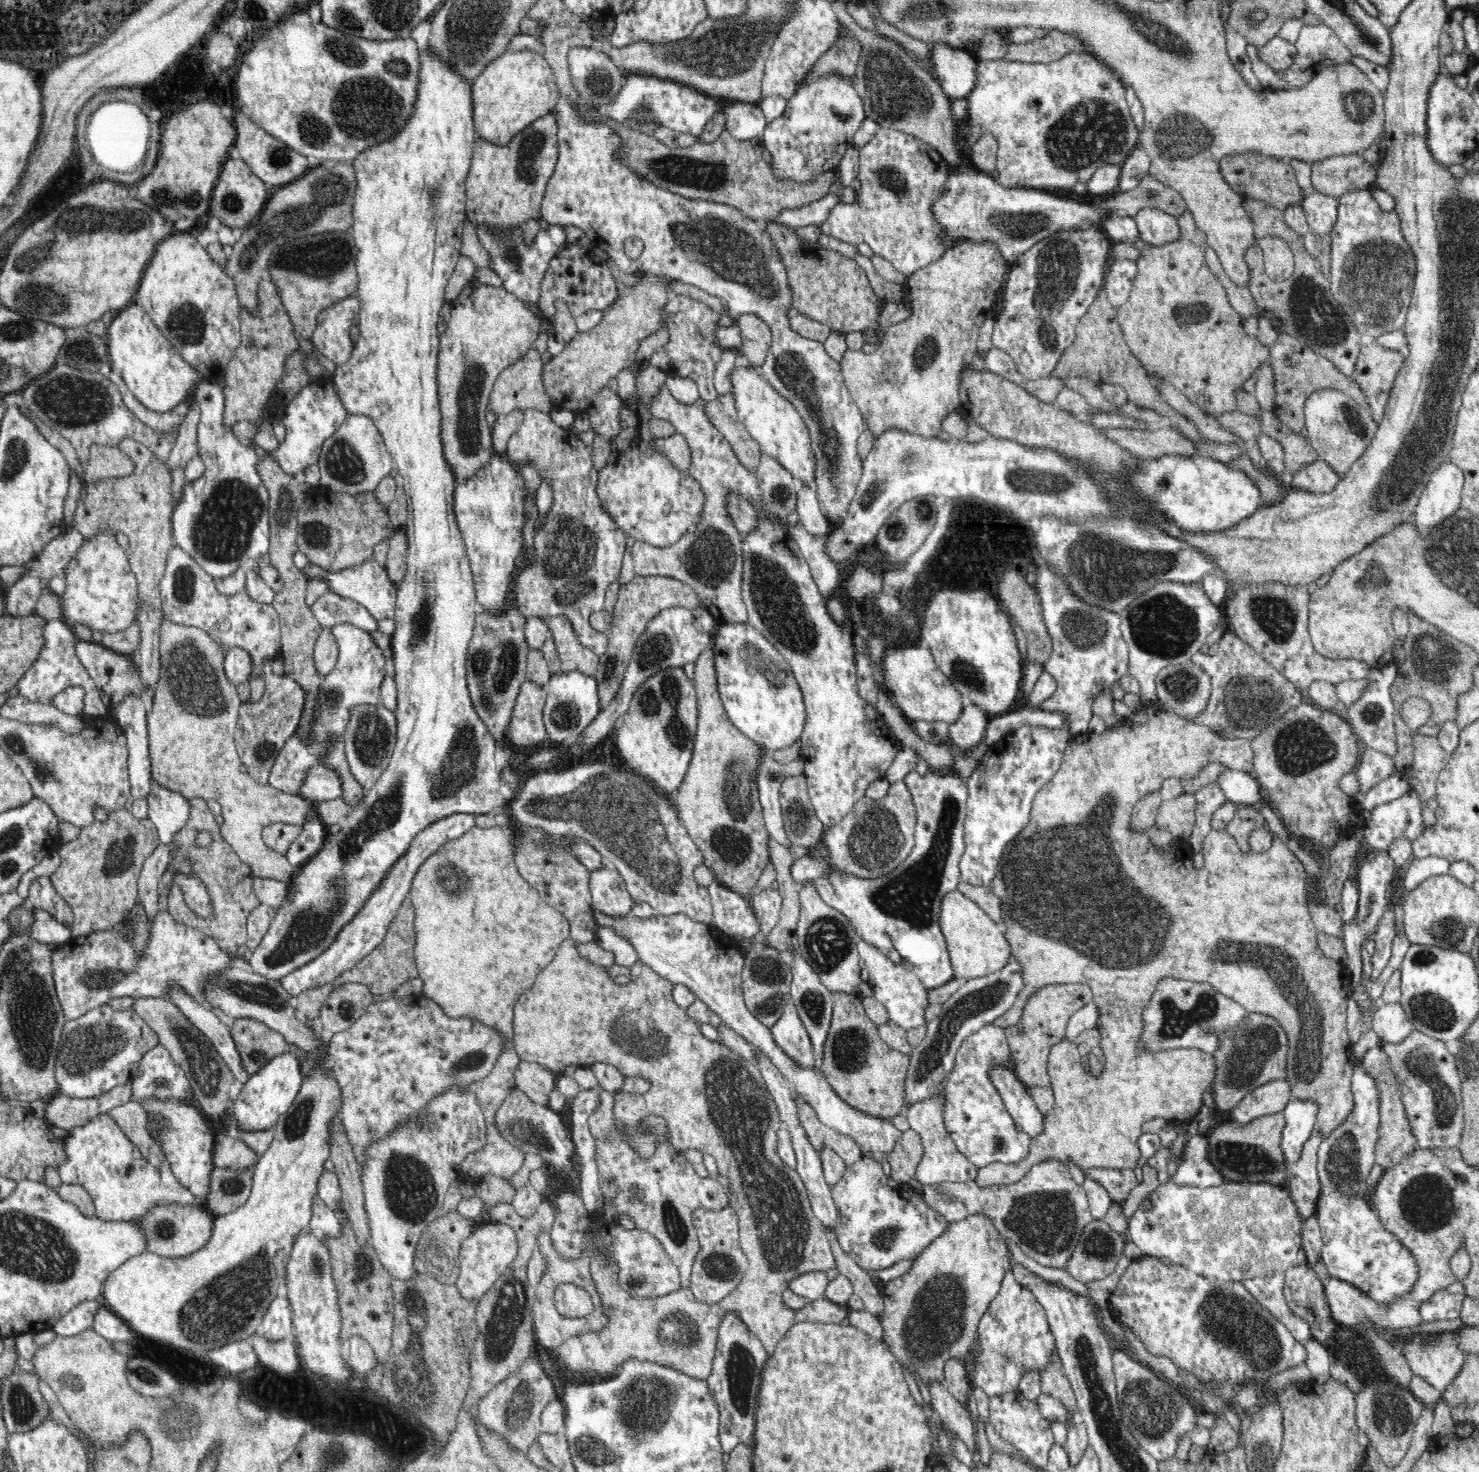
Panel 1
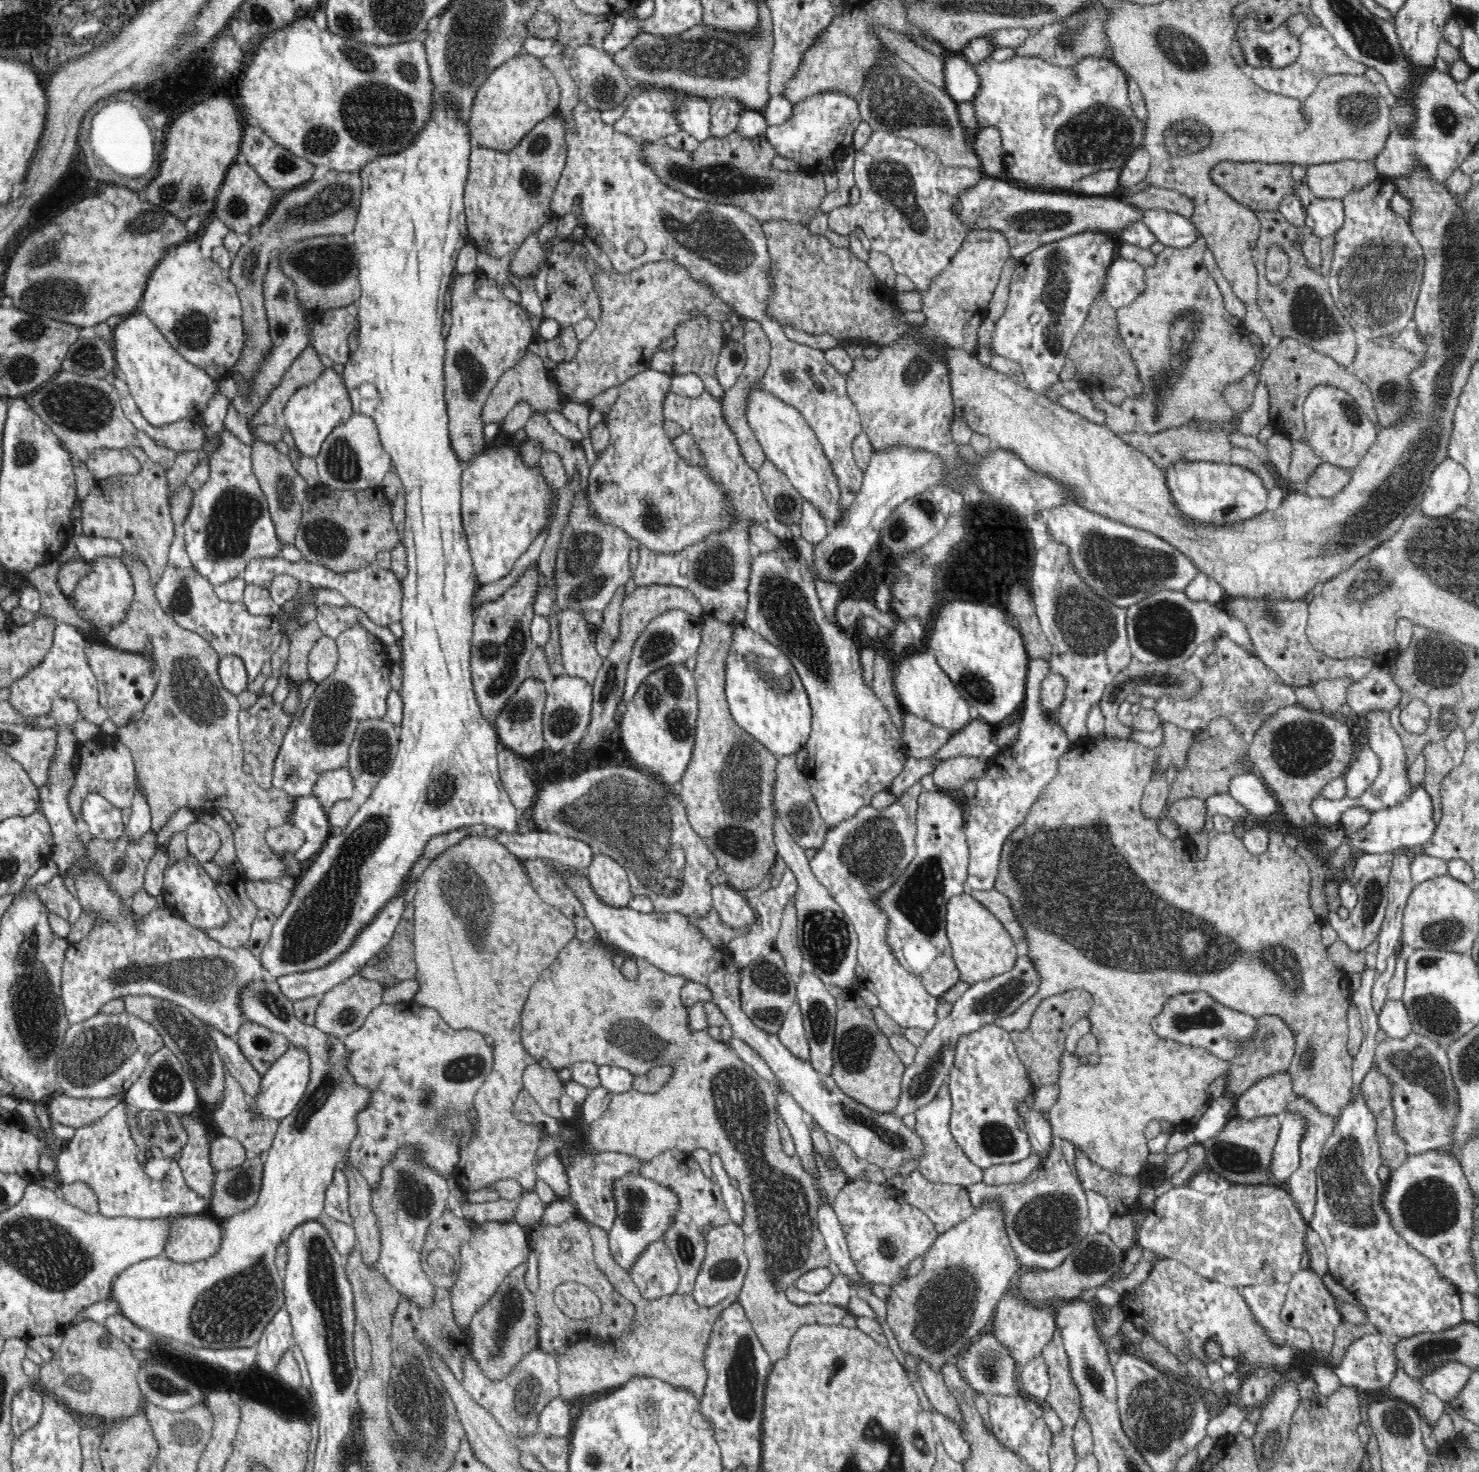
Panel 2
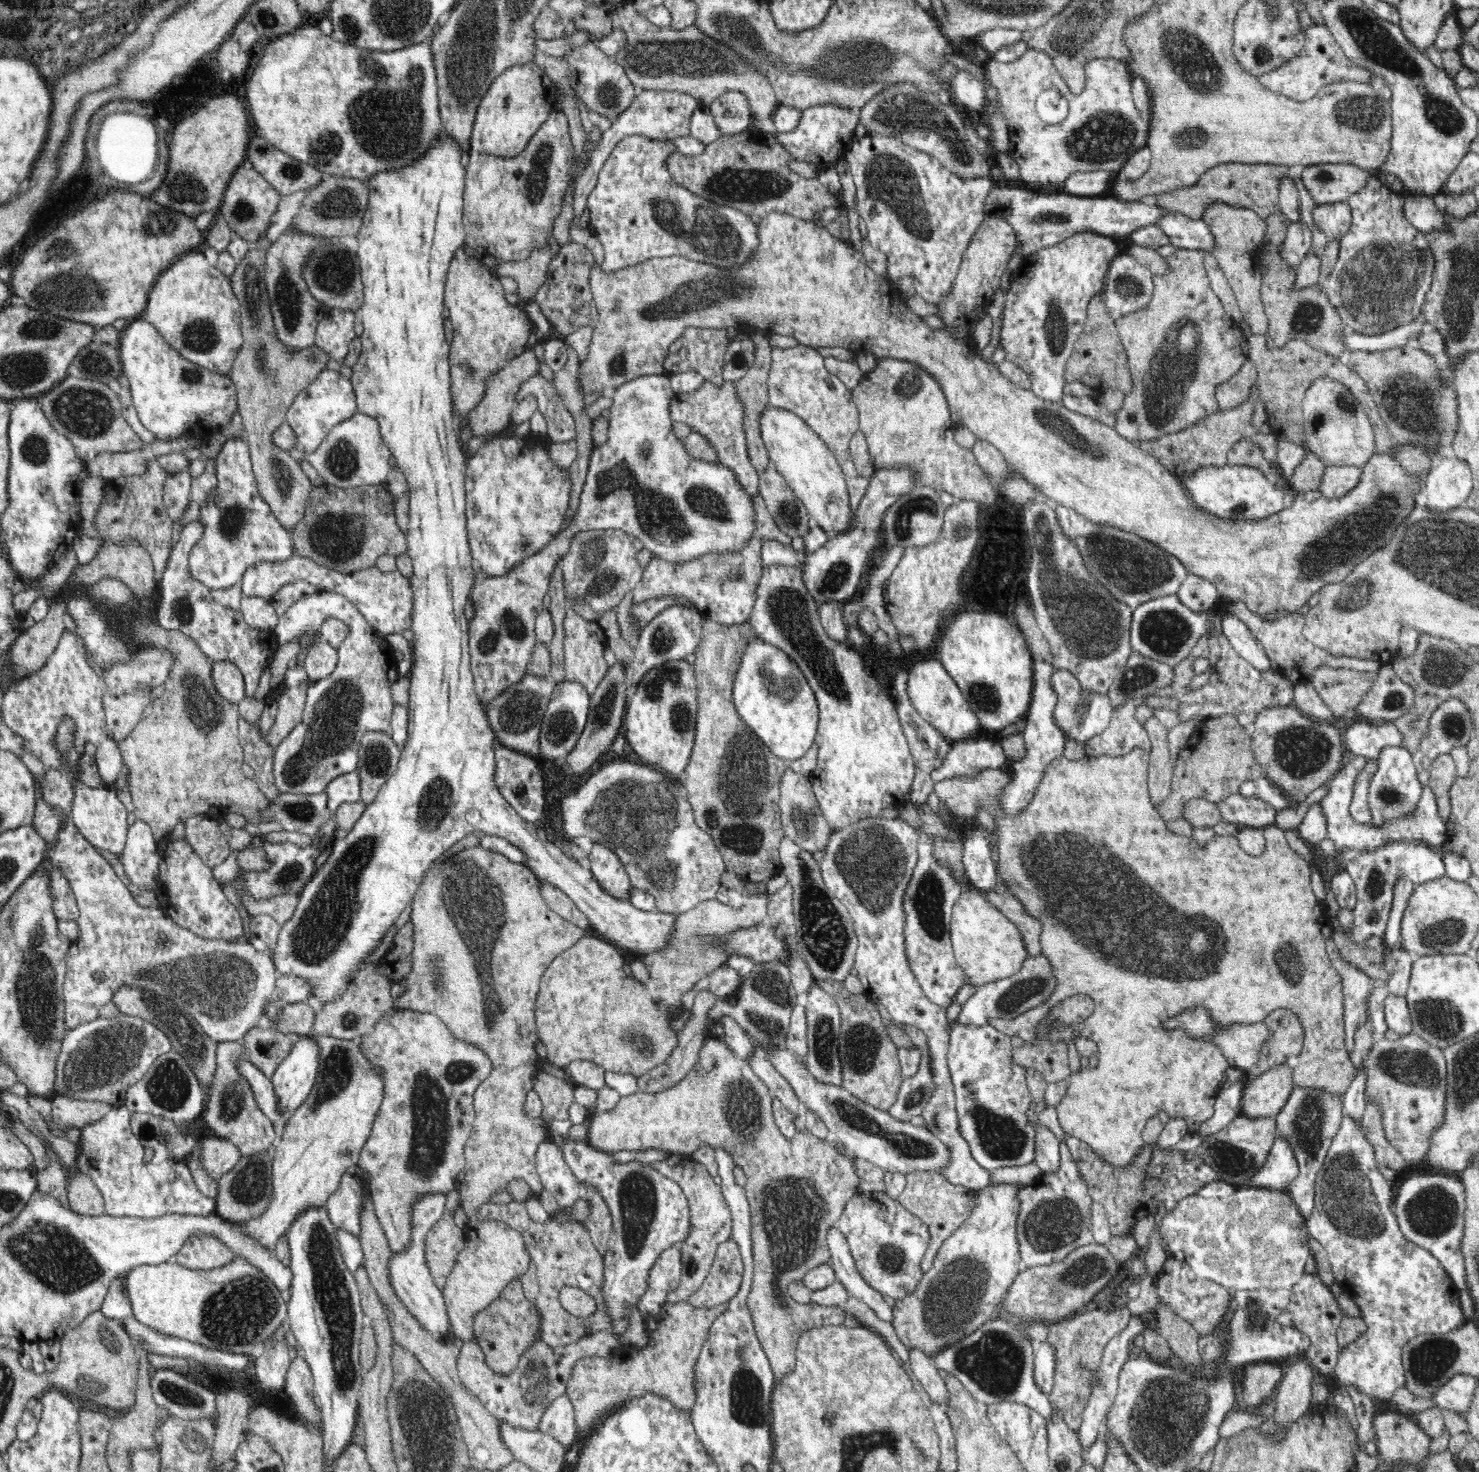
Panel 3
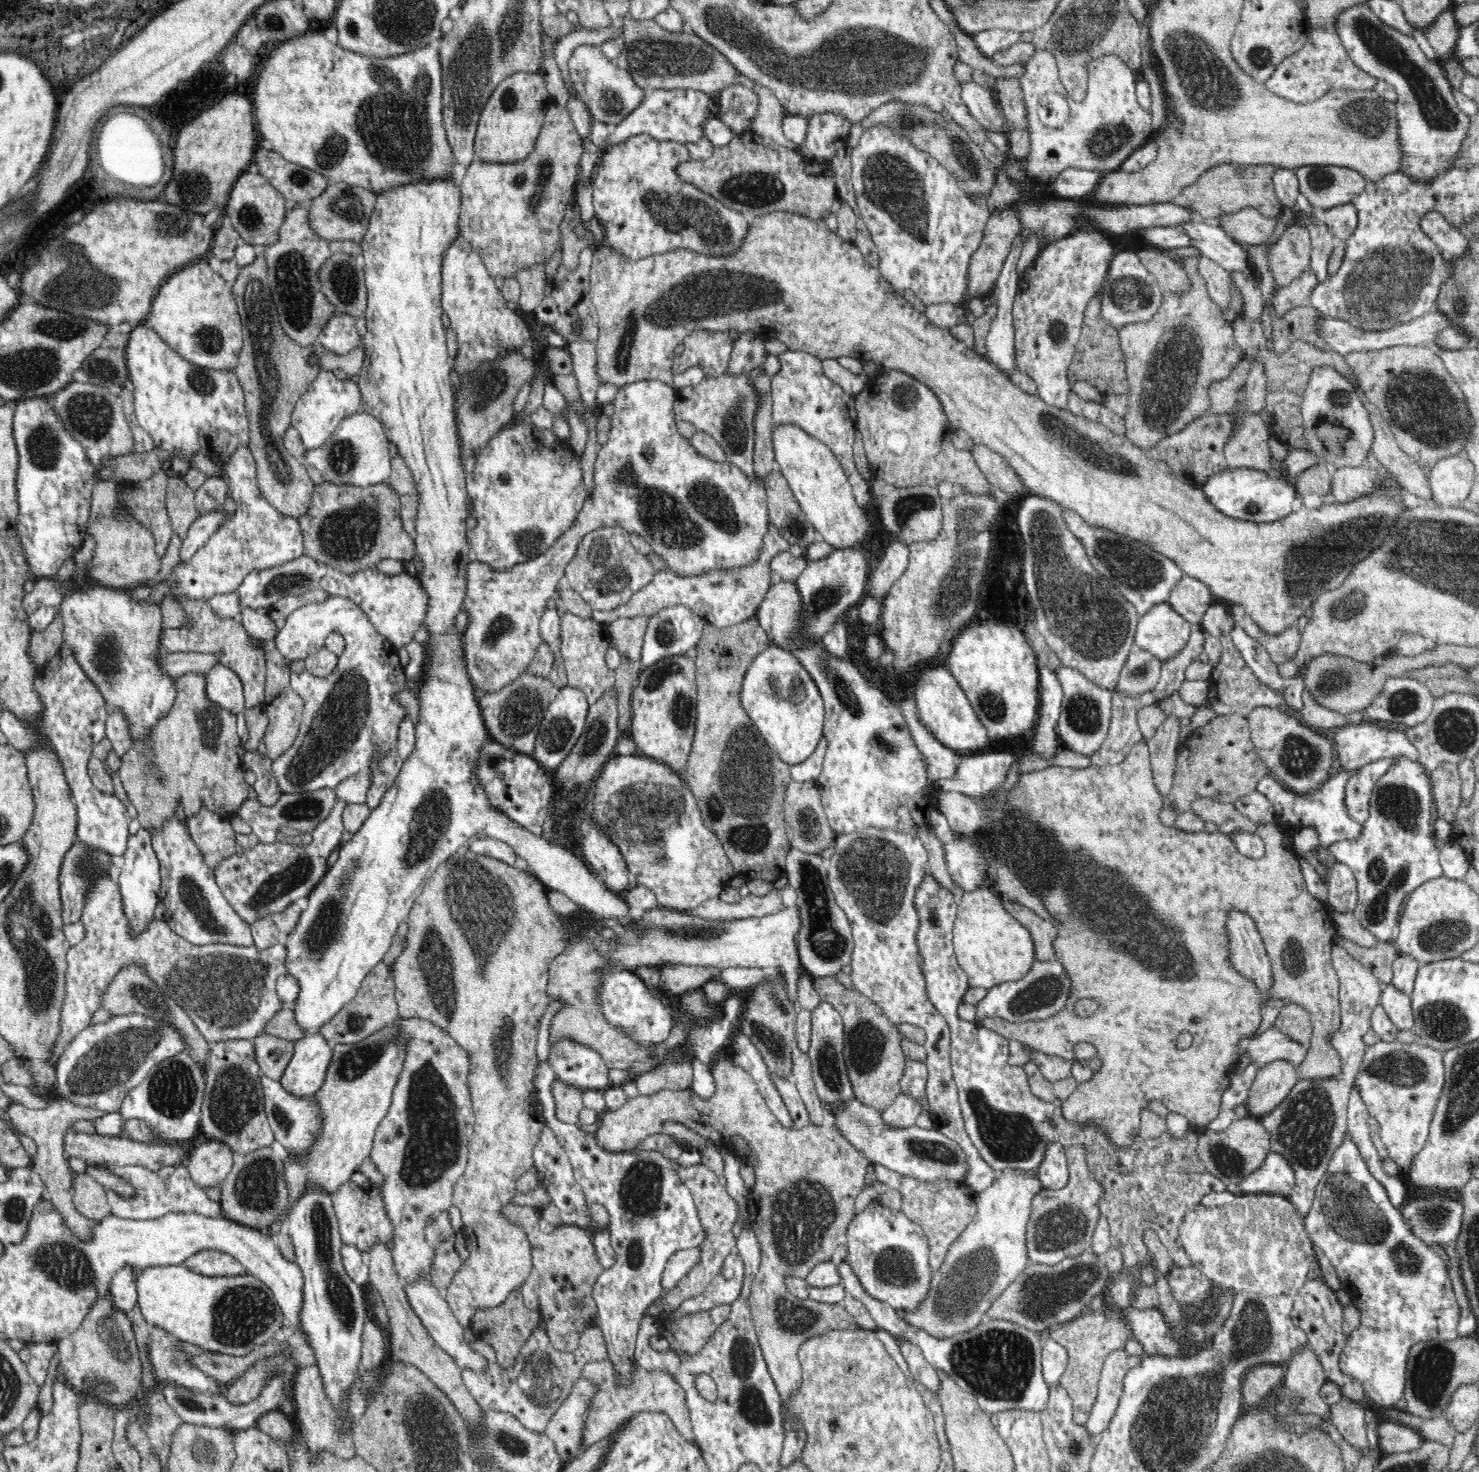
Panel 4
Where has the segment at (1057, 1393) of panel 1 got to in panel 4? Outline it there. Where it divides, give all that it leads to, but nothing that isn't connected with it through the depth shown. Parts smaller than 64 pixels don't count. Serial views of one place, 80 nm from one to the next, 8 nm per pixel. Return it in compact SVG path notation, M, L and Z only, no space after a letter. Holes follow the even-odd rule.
M1087 1310L1074 1320L1051 1326L1045 1335L1064 1346L1068 1352L1069 1363L1058 1382L1068 1391L1074 1402L1074 1421L1084 1425L1098 1396L1098 1380L1102 1366L1113 1351L1125 1348L1127 1340L1132 1336L1131 1330L1121 1311L1094 1314Z

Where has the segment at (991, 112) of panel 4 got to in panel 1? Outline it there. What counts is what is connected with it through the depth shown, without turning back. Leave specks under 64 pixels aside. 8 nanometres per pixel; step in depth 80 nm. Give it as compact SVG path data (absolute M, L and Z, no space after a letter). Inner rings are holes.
M932 42L929 48L932 63L934 63L933 76L940 83L942 90L952 100L958 100L958 98L966 99L966 96L970 94L970 90L976 84L978 60L966 49L954 49L949 44L944 44L943 42Z

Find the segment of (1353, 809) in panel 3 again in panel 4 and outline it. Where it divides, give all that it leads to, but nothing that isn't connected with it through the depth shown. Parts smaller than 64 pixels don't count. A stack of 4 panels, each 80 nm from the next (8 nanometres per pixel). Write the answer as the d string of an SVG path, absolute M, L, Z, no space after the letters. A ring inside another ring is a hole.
M1395 758L1383 759L1366 767L1350 778L1346 785L1346 813L1360 824L1366 822L1370 814L1370 798L1373 788L1397 764Z

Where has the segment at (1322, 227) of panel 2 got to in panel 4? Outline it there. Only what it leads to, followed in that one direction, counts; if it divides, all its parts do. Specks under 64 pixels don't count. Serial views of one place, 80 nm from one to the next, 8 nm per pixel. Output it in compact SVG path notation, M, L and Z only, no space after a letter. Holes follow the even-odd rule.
M1352 202L1340 204L1330 210L1322 209L1319 213L1323 224L1336 238L1336 241L1345 241L1358 226L1358 211Z

